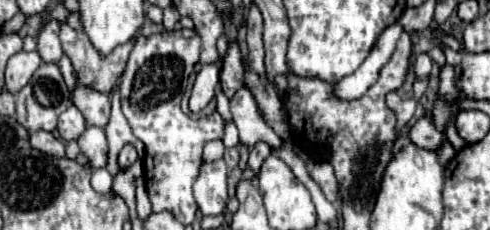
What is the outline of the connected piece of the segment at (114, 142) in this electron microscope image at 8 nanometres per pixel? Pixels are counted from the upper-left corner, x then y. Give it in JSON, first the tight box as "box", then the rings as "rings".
{"box":[105,86,141,176],"rings":[[[117,86],[111,94],[111,118],[109,118],[109,124],[105,126],[105,134],[107,134],[107,142],[109,142],[109,162],[107,162],[107,170],[111,172],[111,176],[117,176],[117,172],[119,172],[117,154],[119,154],[121,146],[125,146],[125,144],[141,144],[141,142],[133,136],[133,132],[131,132],[131,128],[129,128],[123,112],[121,112],[120,99],[120,91]]]}

